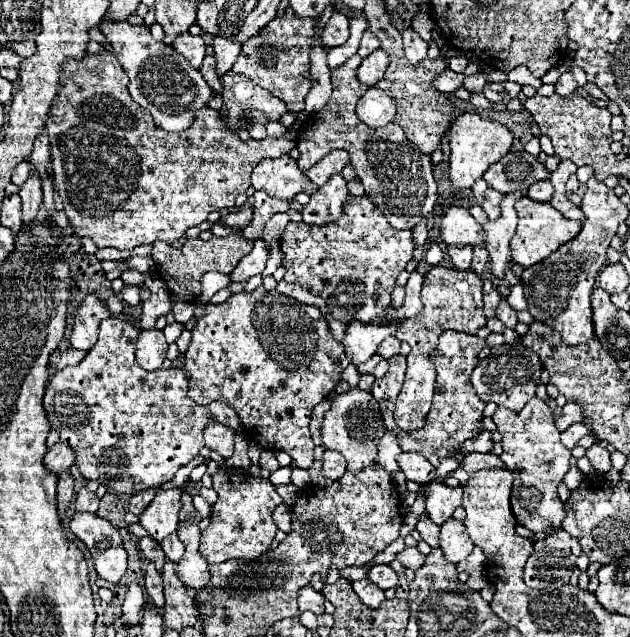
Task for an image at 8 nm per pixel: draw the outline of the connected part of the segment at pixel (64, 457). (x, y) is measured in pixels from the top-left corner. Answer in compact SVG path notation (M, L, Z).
M57 442L51 450L47 450L45 454L45 468L59 474L63 470L69 470L75 464L75 456L73 450L69 450L69 446L65 446L63 442Z

